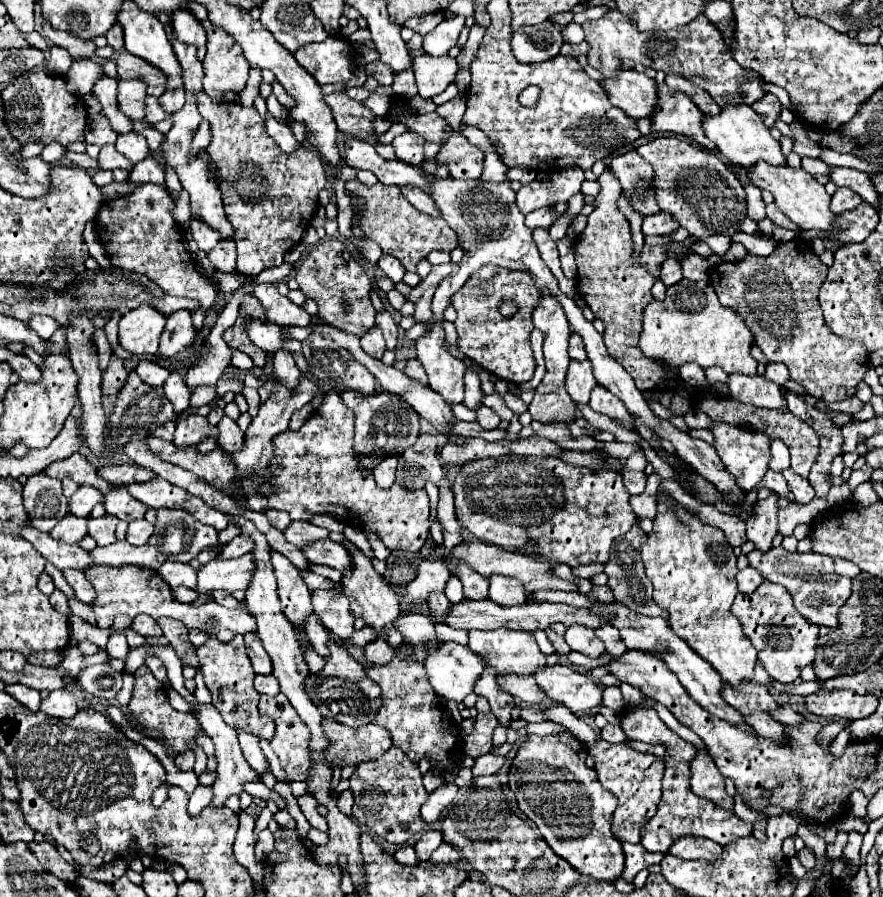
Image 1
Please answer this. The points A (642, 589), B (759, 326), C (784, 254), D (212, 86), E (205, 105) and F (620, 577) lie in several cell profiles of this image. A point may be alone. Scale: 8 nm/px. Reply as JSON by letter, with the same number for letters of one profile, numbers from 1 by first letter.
{"A":1,"B":2,"C":2,"D":3,"E":4,"F":1}

